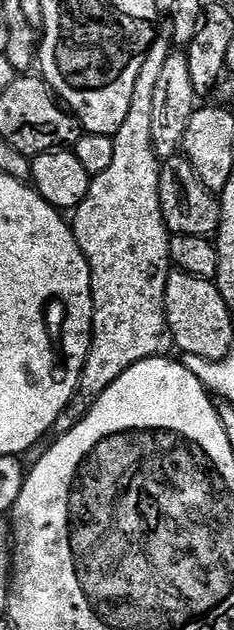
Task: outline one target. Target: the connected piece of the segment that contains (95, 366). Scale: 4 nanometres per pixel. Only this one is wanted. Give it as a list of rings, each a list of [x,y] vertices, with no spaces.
[[[170,25],[158,27],[155,43],[141,64],[141,73],[137,75],[137,84],[133,84],[133,104],[125,115],[125,124],[113,135],[113,160],[105,172],[92,177],[91,187],[81,205],[73,211],[73,229],[75,239],[91,269],[91,295],[93,296],[93,328],[91,329],[91,350],[87,353],[87,362],[79,377],[79,389],[71,398],[70,404],[53,424],[51,434],[56,439],[65,436],[97,404],[97,400],[115,381],[133,364],[150,358],[162,358],[173,350],[171,332],[167,329],[167,317],[163,301],[167,275],[172,273],[171,240],[163,213],[159,180],[161,160],[153,148],[153,91],[157,85],[161,68],[165,60],[173,53],[173,35]]]

